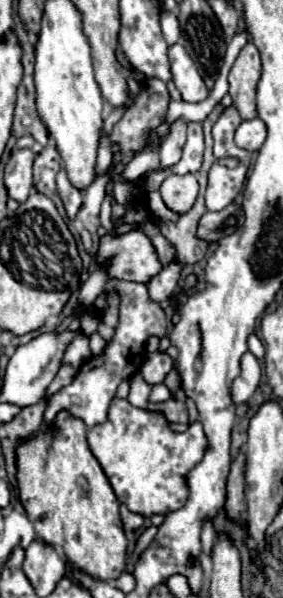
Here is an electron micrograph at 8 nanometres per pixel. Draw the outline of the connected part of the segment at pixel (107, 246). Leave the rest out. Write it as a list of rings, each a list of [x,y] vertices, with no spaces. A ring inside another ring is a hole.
[[[133,229],[125,235],[103,235],[99,239],[95,257],[99,267],[107,265],[109,277],[123,281],[147,283],[163,267],[149,237],[139,229]]]

